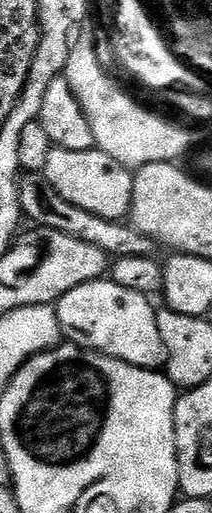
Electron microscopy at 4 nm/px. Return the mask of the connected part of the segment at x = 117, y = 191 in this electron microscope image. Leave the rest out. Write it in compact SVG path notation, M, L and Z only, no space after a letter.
M53 146L50 161L46 161L42 175L63 199L78 209L86 209L86 213L121 221L129 218L134 193L133 172L114 161L114 157L105 151L75 151Z

